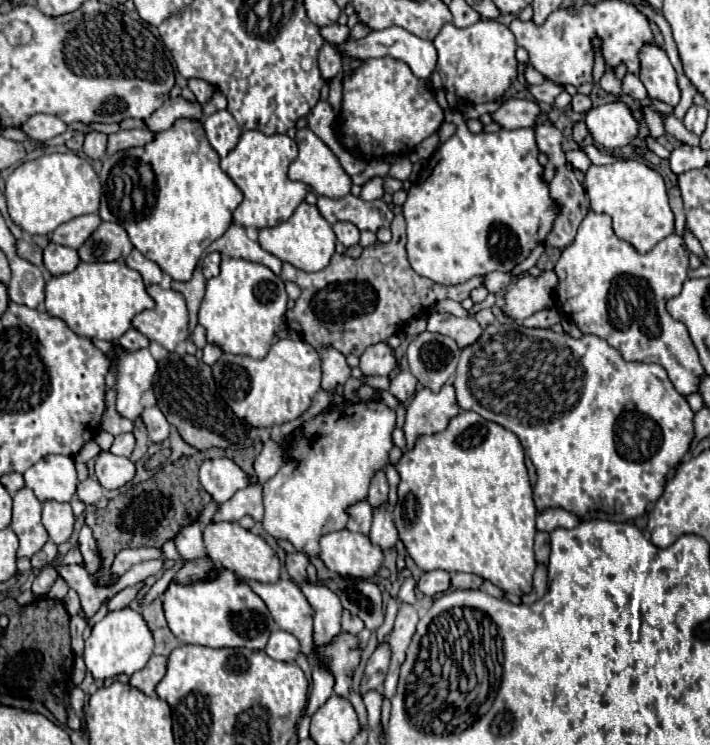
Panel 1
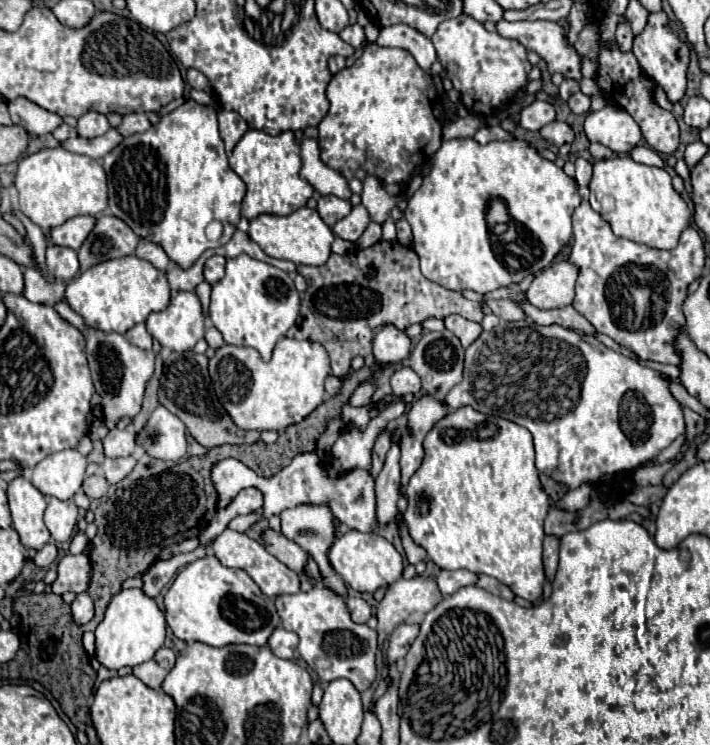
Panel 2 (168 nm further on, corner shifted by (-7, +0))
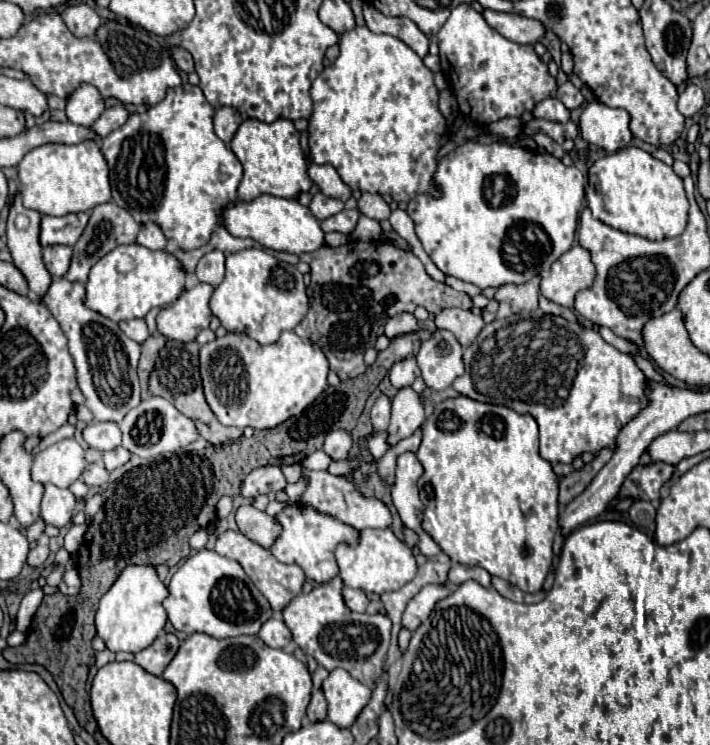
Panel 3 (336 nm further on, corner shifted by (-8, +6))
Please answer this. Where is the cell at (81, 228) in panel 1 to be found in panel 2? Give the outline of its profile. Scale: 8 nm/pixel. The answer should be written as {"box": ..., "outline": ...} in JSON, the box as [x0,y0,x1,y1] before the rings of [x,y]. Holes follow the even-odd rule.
{"box":[49,217,95,251],"outline":[[[73,217],[49,231],[49,243],[77,251],[85,241],[85,237],[91,233],[93,225],[95,225],[95,217]]]}

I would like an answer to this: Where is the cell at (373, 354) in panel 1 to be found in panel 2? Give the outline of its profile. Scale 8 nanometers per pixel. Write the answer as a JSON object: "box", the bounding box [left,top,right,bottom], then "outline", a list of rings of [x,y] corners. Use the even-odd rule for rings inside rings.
{"box":[373,325,411,365],"outline":[[[385,325],[373,339],[373,355],[377,363],[395,365],[409,357],[411,339],[395,325]]]}

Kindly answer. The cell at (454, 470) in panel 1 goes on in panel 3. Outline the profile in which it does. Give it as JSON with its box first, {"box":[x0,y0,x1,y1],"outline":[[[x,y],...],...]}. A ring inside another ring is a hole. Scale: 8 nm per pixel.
{"box":[418,397,558,593],"outline":[[[454,397],[448,399],[440,405],[434,407],[434,413],[426,419],[426,423],[422,425],[422,443],[418,449],[418,459],[424,467],[424,473],[418,481],[418,489],[420,489],[420,499],[424,505],[424,519],[422,519],[422,529],[440,545],[440,549],[456,563],[462,565],[478,565],[484,567],[490,575],[496,575],[500,579],[506,579],[508,583],[516,585],[518,589],[526,591],[526,593],[538,593],[542,589],[544,579],[548,577],[550,565],[552,565],[552,541],[554,535],[558,531],[556,525],[556,515],[558,515],[558,477],[552,471],[552,465],[548,461],[544,461],[538,455],[538,425],[534,421],[534,417],[530,415],[518,415],[516,411],[504,407],[504,405],[488,405],[488,403],[478,403],[472,401],[470,397]]]}

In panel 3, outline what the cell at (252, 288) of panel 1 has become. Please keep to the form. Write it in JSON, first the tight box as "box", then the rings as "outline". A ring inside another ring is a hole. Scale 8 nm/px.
{"box":[210,249,308,345],"outline":[[[244,249],[238,253],[228,253],[226,277],[214,289],[212,299],[210,299],[210,309],[220,319],[222,327],[226,327],[226,331],[244,333],[256,339],[260,345],[272,345],[278,341],[282,331],[294,329],[302,321],[302,317],[308,313],[308,295],[304,287],[304,277],[294,265],[278,261],[276,257],[268,255],[264,249]]]}

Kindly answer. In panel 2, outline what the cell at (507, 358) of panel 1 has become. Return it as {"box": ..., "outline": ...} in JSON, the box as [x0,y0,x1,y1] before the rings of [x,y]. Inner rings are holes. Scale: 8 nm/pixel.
{"box":[443,319,685,489],"outline":[[[523,319],[513,323],[503,321],[491,331],[483,331],[467,347],[463,381],[447,393],[443,403],[451,409],[471,405],[479,413],[505,417],[529,429],[535,441],[535,465],[539,473],[575,489],[587,481],[595,483],[605,473],[627,473],[639,467],[685,431],[681,405],[669,397],[667,389],[667,381],[655,369],[615,353],[595,337],[587,341],[587,337],[573,329],[561,325],[543,327],[531,319]]]}

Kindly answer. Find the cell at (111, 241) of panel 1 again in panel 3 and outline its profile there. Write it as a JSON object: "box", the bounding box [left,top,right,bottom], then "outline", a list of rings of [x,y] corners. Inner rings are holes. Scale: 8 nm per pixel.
{"box":[66,203,140,283],"outline":[[[104,203],[104,205],[98,205],[92,215],[90,215],[90,221],[82,233],[82,237],[78,239],[78,243],[74,245],[74,255],[72,255],[72,263],[70,263],[70,269],[66,273],[66,279],[70,281],[78,281],[78,283],[86,283],[86,277],[88,277],[88,271],[90,267],[100,259],[104,257],[106,253],[110,253],[112,249],[116,249],[118,245],[130,245],[136,241],[136,235],[140,231],[140,225],[132,219],[132,215],[126,211],[126,209],[120,209],[116,203]]]}

